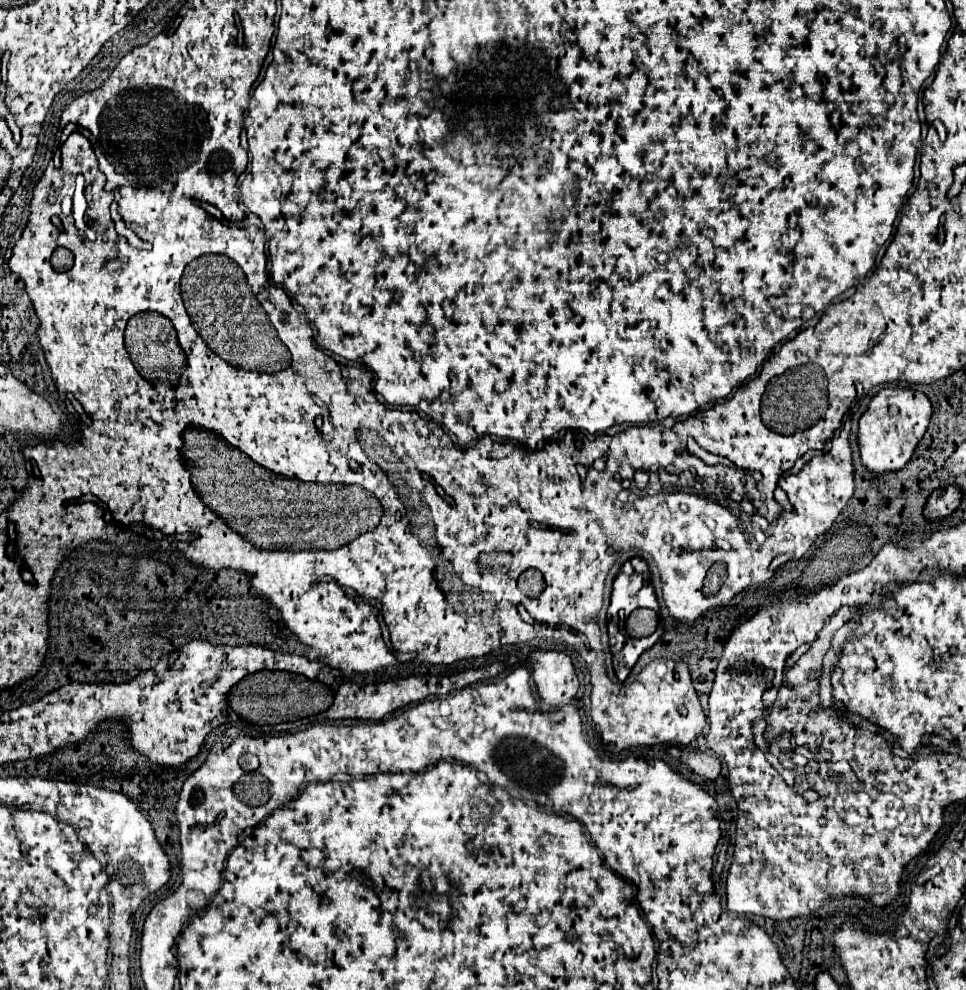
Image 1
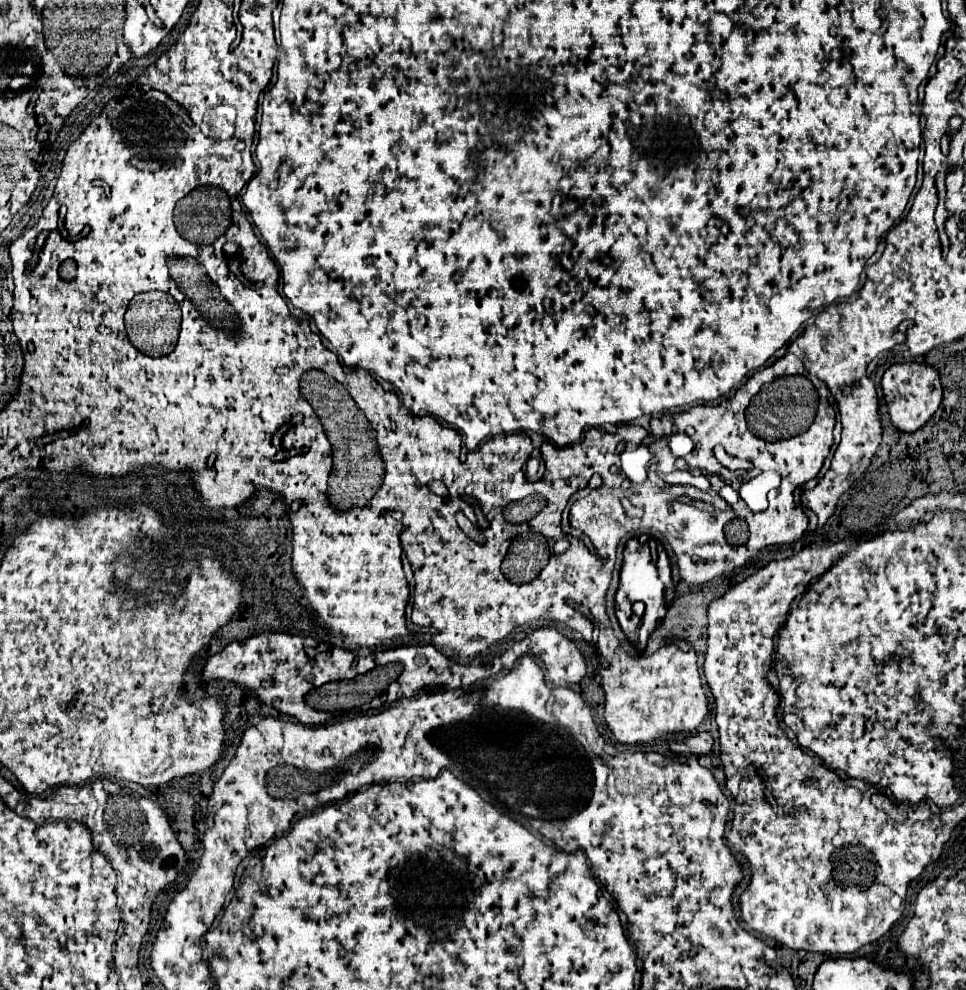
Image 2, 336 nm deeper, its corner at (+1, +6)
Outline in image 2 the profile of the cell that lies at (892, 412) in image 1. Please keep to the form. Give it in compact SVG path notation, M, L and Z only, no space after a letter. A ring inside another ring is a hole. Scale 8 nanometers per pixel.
M904 362L904 364L892 364L884 376L882 376L882 392L888 408L888 416L892 426L898 432L916 432L920 430L938 410L942 402L942 384L940 376L932 366L918 364L918 362Z

